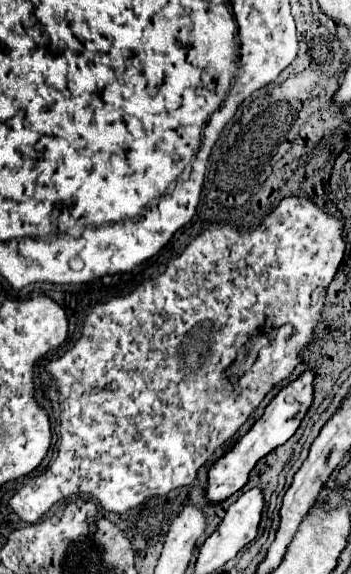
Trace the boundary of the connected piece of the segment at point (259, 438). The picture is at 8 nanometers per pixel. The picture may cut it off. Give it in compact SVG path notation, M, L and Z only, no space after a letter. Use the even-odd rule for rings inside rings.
M305 371L299 379L295 379L275 395L273 401L265 407L265 413L261 415L261 419L257 419L253 427L243 437L239 437L237 443L221 459L217 459L211 465L207 475L207 485L205 485L207 503L223 503L227 497L237 493L247 483L255 463L275 447L283 445L297 431L301 419L311 407L311 401L313 401L313 371Z

